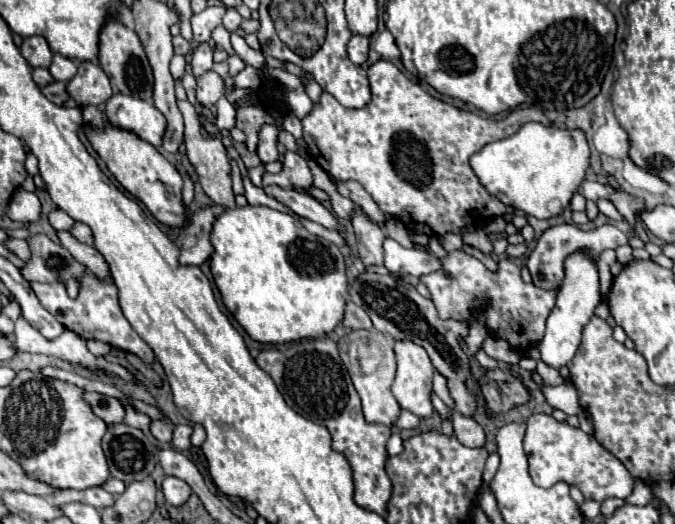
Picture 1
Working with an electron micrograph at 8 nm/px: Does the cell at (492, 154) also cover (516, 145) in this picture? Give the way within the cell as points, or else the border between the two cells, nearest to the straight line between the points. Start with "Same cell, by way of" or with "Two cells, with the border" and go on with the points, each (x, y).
Same cell, by way of (501, 149)

